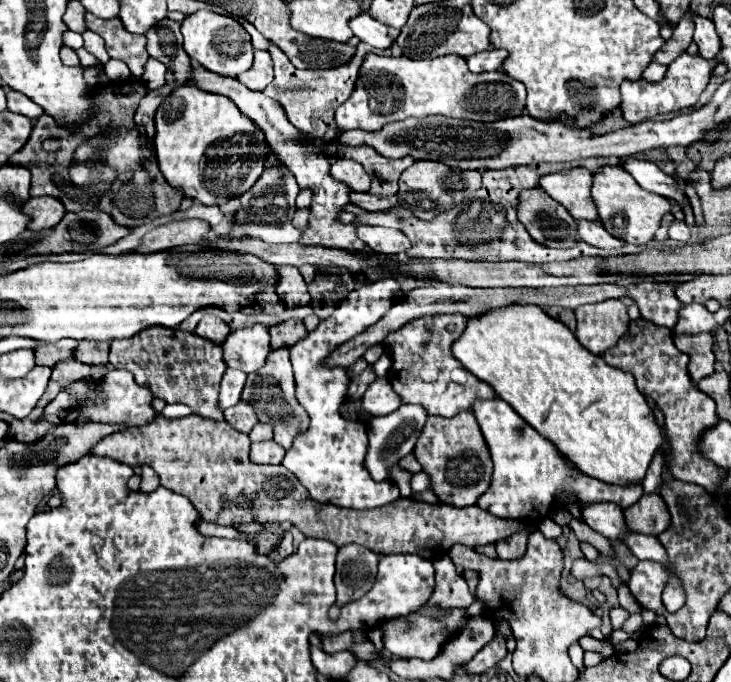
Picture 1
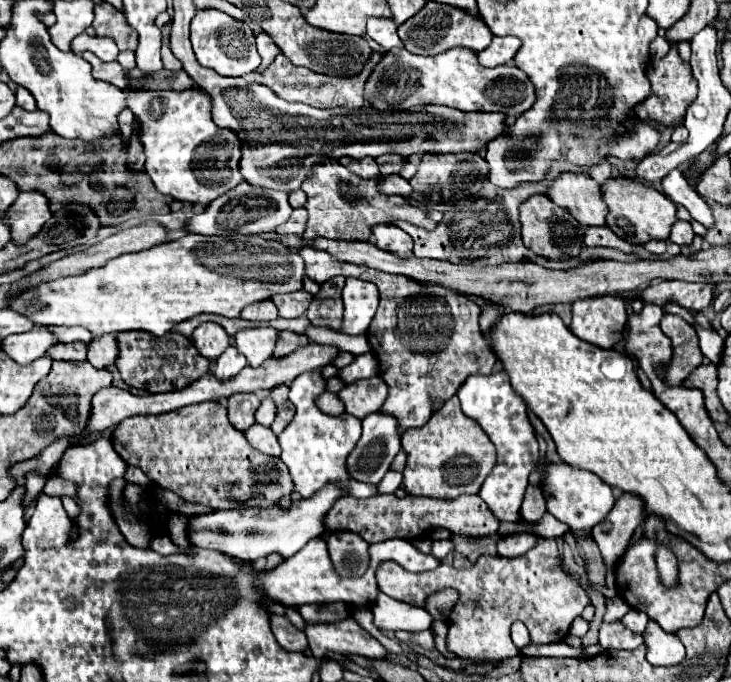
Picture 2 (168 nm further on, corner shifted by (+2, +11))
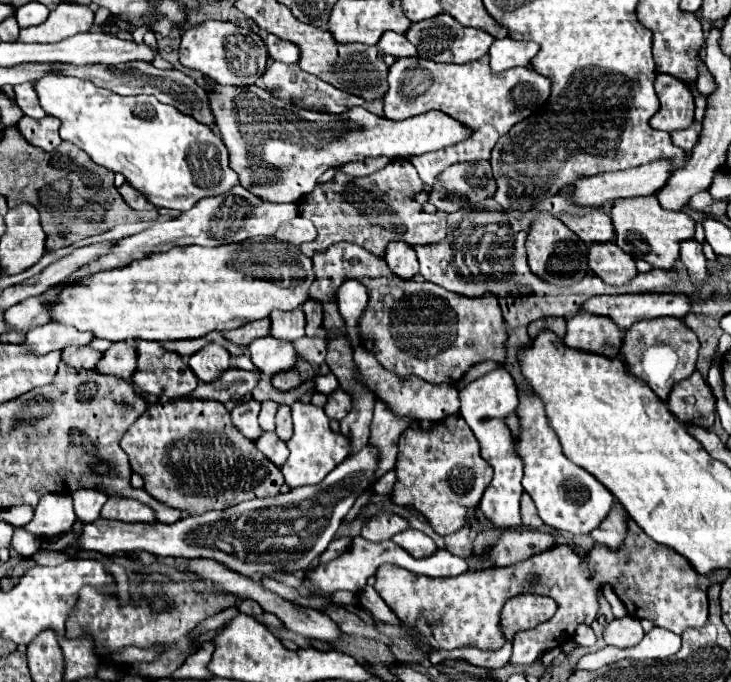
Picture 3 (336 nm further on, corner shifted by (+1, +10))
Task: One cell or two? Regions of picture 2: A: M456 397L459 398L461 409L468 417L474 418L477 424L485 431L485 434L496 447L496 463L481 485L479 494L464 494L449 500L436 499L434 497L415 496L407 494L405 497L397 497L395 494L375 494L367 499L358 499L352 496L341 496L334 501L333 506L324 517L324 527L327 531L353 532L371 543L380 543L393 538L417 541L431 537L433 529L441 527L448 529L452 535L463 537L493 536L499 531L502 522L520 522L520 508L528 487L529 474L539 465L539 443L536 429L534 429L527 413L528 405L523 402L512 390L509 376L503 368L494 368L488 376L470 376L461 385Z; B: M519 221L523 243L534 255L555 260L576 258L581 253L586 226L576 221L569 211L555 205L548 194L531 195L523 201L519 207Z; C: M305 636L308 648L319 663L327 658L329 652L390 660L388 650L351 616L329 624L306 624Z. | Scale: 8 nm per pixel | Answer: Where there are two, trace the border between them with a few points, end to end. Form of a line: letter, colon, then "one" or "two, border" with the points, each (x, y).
A: two, border (479, 494), (480, 498), (501, 522)
B: one
C: one

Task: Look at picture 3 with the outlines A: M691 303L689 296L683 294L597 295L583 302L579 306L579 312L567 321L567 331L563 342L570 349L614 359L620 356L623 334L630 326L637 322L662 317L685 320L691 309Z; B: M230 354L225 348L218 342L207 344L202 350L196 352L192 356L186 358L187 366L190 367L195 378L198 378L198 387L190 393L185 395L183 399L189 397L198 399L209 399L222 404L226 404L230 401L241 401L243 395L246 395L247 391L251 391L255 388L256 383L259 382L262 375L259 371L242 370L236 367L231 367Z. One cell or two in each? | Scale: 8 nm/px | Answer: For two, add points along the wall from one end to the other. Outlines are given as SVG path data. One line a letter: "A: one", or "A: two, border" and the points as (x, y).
A: two, border (579, 311), (581, 310), (595, 316), (606, 316), (624, 331)
B: two, border (231, 367), (209, 384), (199, 383)

